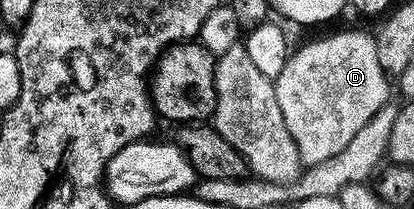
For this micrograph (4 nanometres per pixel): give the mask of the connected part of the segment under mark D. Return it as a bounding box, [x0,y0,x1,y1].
[274,29,390,166]

